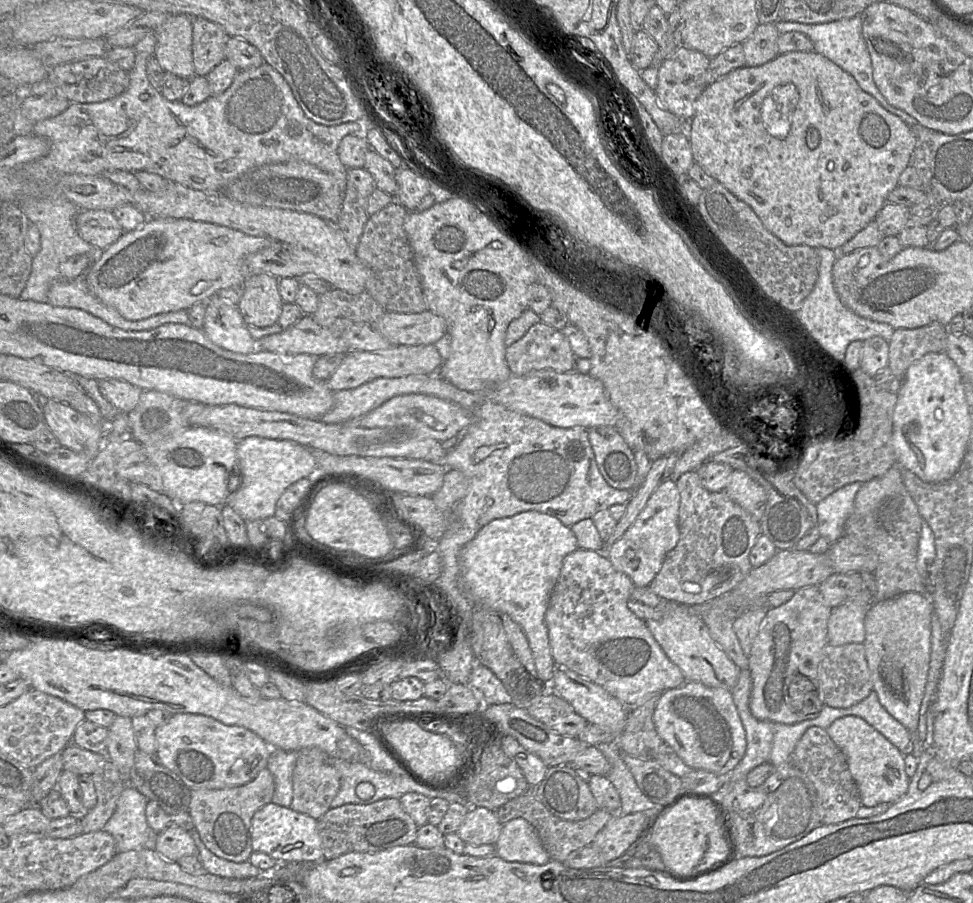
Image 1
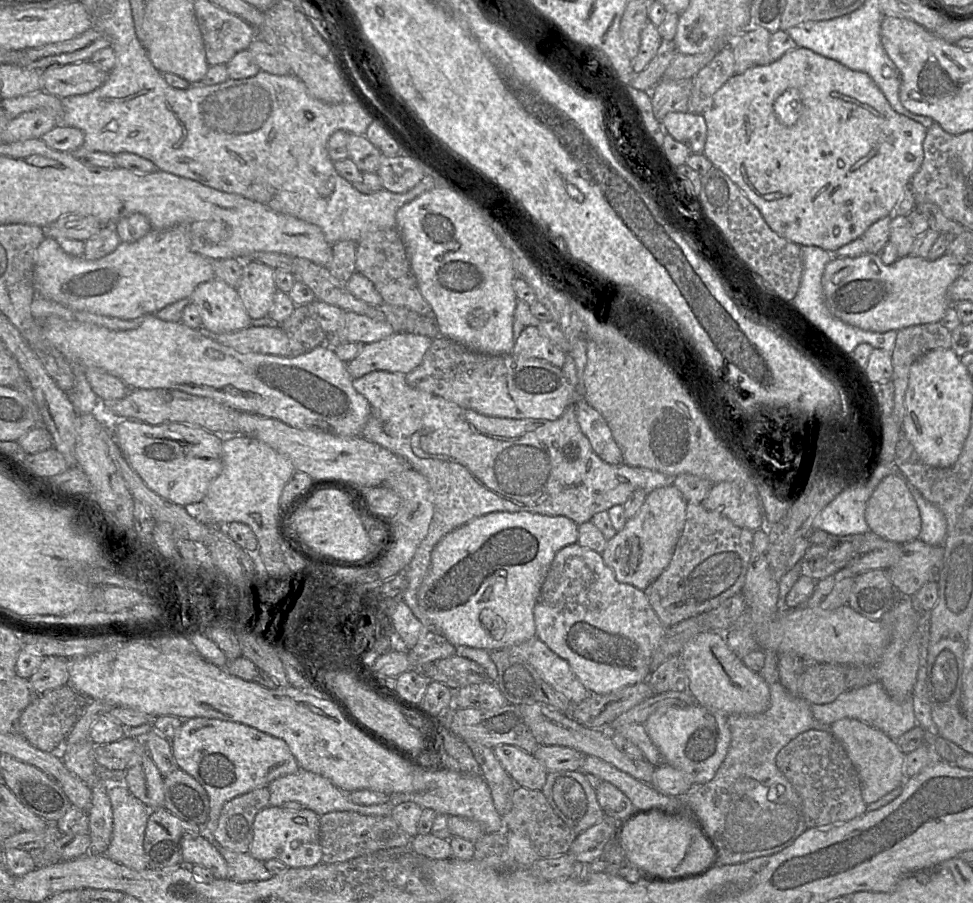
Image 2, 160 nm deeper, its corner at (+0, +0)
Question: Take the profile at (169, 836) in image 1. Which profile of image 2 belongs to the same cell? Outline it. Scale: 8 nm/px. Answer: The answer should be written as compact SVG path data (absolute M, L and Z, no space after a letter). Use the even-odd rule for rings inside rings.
M185 833L181 837L180 845L183 864L200 865L208 869L217 879L229 878L229 869L225 859L208 839Z

